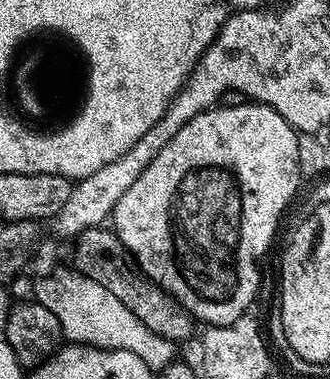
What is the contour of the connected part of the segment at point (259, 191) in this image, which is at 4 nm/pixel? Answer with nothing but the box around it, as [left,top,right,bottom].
[111,103,302,327]

